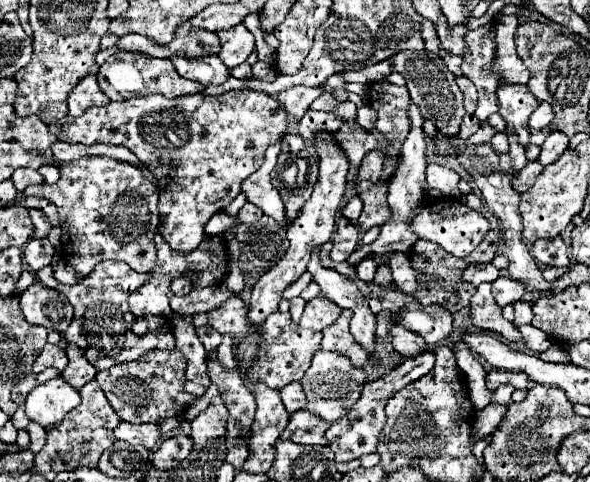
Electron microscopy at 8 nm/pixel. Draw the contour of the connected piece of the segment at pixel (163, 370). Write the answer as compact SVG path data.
M167 351L163 353L163 361L155 363L121 363L107 371L97 373L97 381L101 389L105 391L111 407L117 411L117 415L123 421L131 423L159 423L159 419L165 417L179 417L193 401L195 397L183 391L185 385L185 367L187 359L179 351Z

